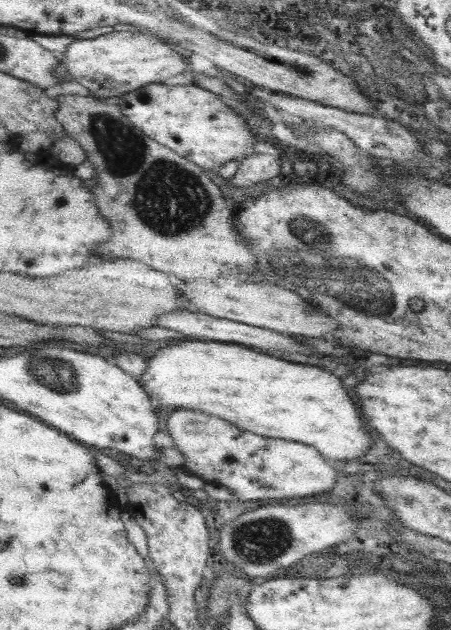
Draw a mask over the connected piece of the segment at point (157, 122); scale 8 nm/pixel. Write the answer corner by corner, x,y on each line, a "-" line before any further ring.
150,83
135,91
119,96
120,112
129,118
147,137
182,155
185,159
195,163
203,169
218,169
233,159
246,159
255,154
255,145
262,140
258,129
252,133
245,124
245,120
223,102
223,97
205,90
195,84
167,86
162,83

